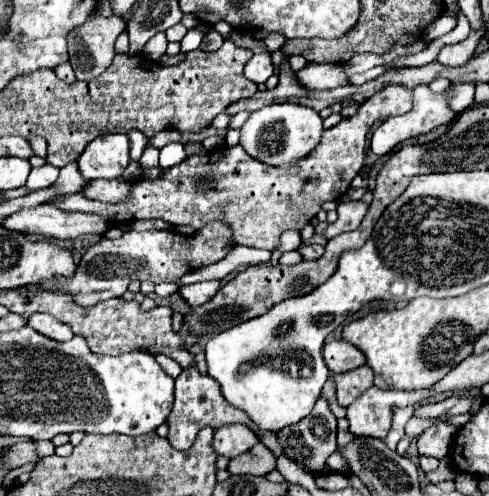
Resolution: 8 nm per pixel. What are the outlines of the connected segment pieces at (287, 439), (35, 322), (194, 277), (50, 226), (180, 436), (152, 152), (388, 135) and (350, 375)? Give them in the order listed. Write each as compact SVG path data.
M319 397L315 407L313 407L313 411L311 411L311 415L307 415L305 419L301 419L299 423L295 423L291 427L281 429L277 433L277 441L285 449L289 459L305 463L313 473L321 473L321 471L327 469L325 467L325 459L333 453L333 443L337 443L335 435L337 435L337 419L335 419L335 415L329 409L327 399Z
M35 313L29 321L29 327L33 327L35 331L39 331L41 335L55 339L55 341L69 341L73 339L73 331L69 327L65 327L65 323L57 321L55 317L47 315L47 313Z
M235 245L229 255L225 259L221 259L215 265L197 269L187 273L185 277L179 279L179 288L181 285L189 285L195 281L211 281L211 279L225 279L229 273L233 273L239 265L259 265L259 263L269 263L271 253L269 251L261 251L261 249L253 249L253 247L243 247L243 245Z
M47 203L17 211L9 215L3 225L13 231L33 231L39 235L63 239L77 239L85 233L103 235L109 229L109 221L99 215L61 211L59 207Z
M196 368L183 370L175 380L175 403L173 403L173 409L167 417L167 425L169 425L167 439L169 439L169 443L175 449L185 451L195 443L195 437L203 427L211 425L213 429L219 429L219 427L233 425L233 423L249 425L251 431L255 431L255 433L259 431L259 427L243 411L231 407L225 401L225 397L221 395L219 383L215 379L209 375L202 375Z
M149 145L149 147L143 151L139 163L141 163L141 167L159 167L159 149L153 147L153 145Z
M419 85L417 89L413 89L415 93L415 101L413 101L413 109L407 113L407 115L397 115L397 117L389 117L387 121L383 121L375 131L373 131L373 137L371 137L371 145L369 149L383 157L387 153L391 153L397 145L401 145L403 141L411 139L411 137L417 137L417 135L423 135L439 125L449 125L453 119L455 119L455 113L449 109L447 105L447 97L445 93L431 93L431 89L427 85Z
M363 365L353 371L333 375L337 383L337 401L341 407L349 407L359 395L363 395L373 385L373 371Z

